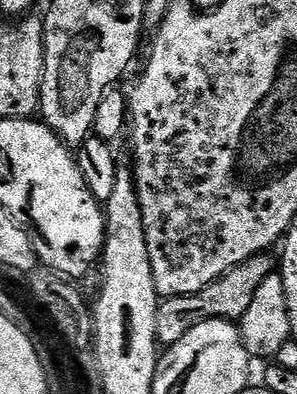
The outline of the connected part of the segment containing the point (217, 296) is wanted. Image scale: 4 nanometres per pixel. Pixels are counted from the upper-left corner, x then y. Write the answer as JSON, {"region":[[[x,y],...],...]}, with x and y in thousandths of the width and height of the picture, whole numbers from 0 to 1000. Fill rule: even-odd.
{"region":[[[882,642],[791,673],[791,683],[751,693],[751,703],[710,713],[710,723],[670,734],[670,744],[653,749],[545,756],[529,772],[529,802],[522,805],[522,845],[532,873],[566,876],[603,865],[616,855],[616,845],[657,835],[657,825],[670,825],[684,815],[714,810],[808,815],[818,794],[832,794],[848,759],[859,756],[872,723],[886,723],[886,713],[899,713],[899,703],[923,695],[926,657],[923,650],[919,657],[912,650],[916,645]]]}

